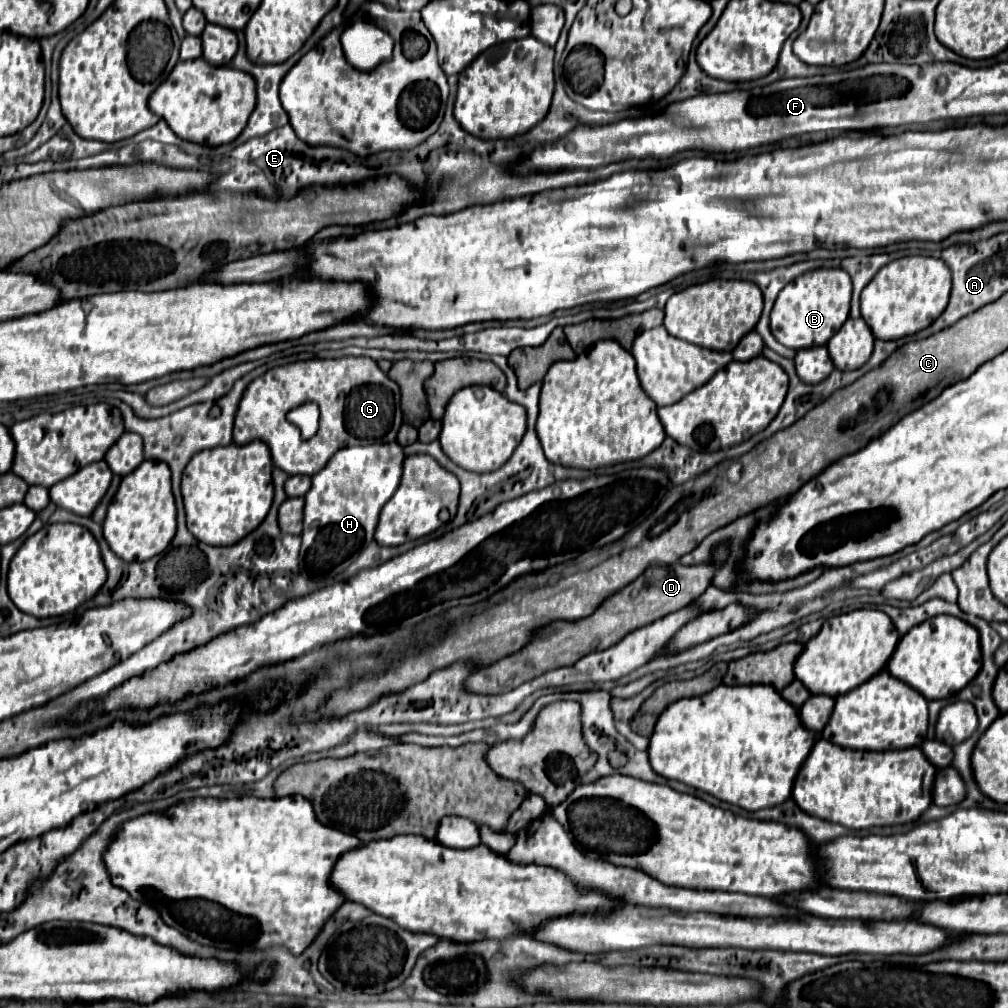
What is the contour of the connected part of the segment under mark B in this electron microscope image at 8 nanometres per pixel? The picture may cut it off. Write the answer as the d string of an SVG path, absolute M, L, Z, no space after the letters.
M818 268L792 280L776 298L770 328L776 340L788 348L824 346L848 320L852 296L852 280L842 268Z

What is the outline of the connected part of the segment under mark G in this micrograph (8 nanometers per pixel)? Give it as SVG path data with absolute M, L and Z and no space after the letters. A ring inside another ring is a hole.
M340 358L340 360L304 360L268 370L264 376L256 378L244 398L240 400L236 420L234 420L234 444L248 444L252 440L262 440L270 446L274 466L286 474L306 474L314 476L320 472L328 460L348 444L350 434L364 444L372 442L394 442L402 426L400 408L400 388L392 382L374 360L370 358ZM348 396L348 400L346 400ZM306 402L316 402L320 408L320 428L318 432L302 440L300 430L286 420L286 414ZM346 404L346 412L344 412Z

